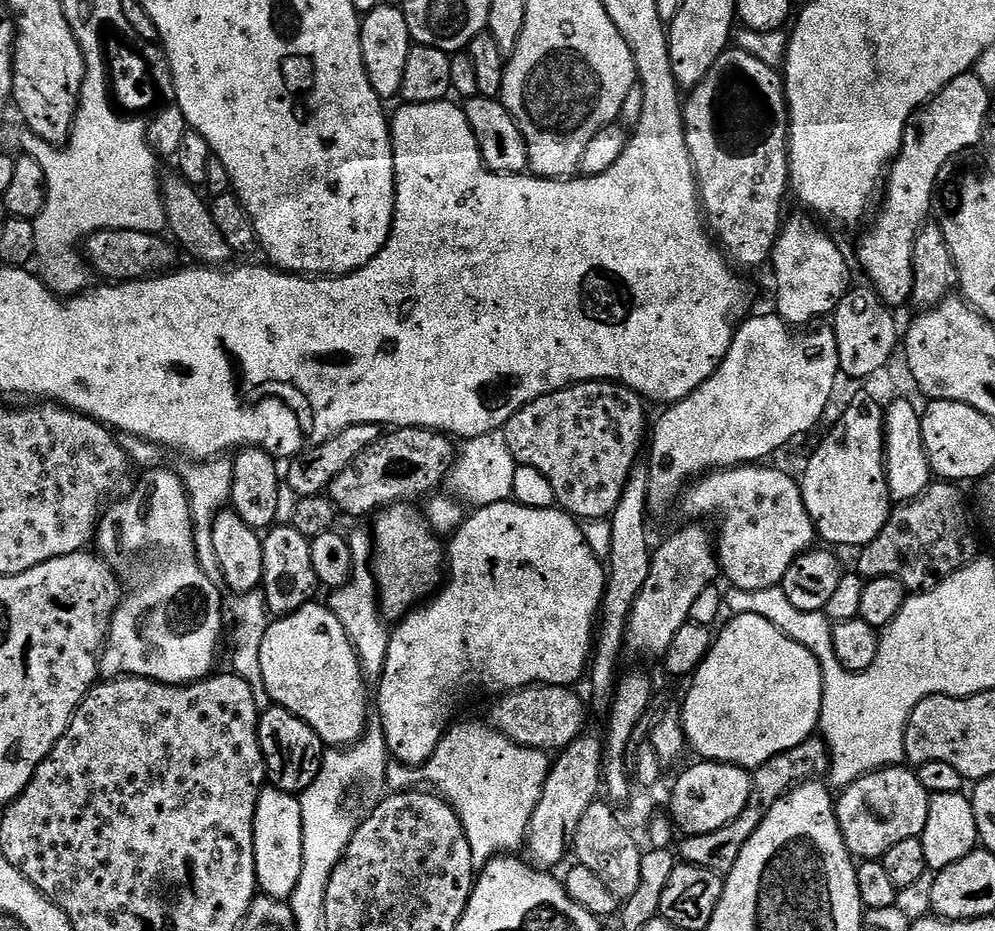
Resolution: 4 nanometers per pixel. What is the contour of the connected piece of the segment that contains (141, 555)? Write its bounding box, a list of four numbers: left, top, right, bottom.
[94,470,226,684]

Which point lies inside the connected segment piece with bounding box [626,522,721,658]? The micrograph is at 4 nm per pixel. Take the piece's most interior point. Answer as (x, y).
(687, 563)

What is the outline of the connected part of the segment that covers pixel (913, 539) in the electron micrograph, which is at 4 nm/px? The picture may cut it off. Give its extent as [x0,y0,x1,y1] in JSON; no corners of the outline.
[854,482,978,594]

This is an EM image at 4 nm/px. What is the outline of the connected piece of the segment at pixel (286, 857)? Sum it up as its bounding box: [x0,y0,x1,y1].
[254,786,302,901]

